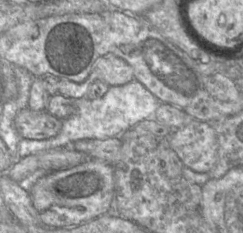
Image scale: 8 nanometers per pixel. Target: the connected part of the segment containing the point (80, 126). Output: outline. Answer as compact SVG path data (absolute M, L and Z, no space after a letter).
M133 80L122 86L110 86L107 93L97 99L83 97L76 100L75 112L63 120L60 132L49 139L21 139L17 146L20 158L53 148L72 145L83 139L105 140L120 137L138 123L154 119L154 114L161 102L139 81Z

